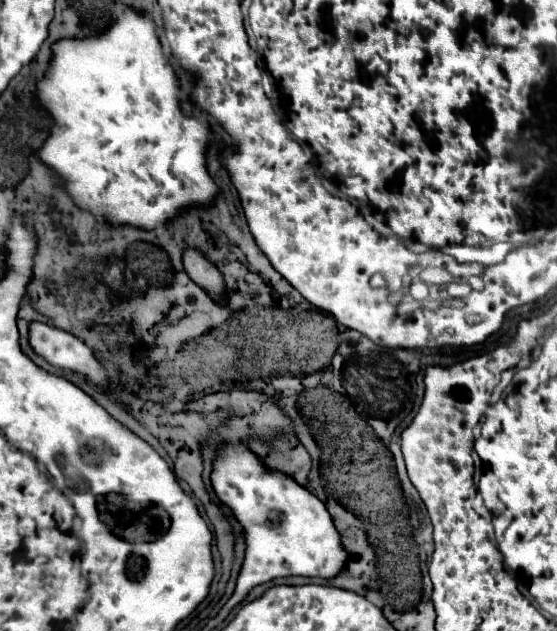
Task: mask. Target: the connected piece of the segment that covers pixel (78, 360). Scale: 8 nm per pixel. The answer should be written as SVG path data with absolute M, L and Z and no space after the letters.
M32 322L30 324L30 344L36 350L36 354L44 356L50 364L62 368L62 370L72 370L82 376L86 376L94 384L106 384L108 374L106 370L98 364L94 358L92 350L84 346L76 336L52 328L42 322Z

